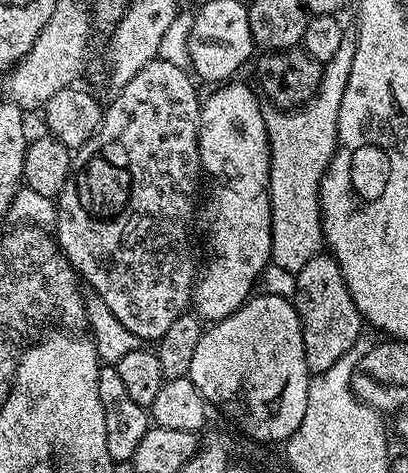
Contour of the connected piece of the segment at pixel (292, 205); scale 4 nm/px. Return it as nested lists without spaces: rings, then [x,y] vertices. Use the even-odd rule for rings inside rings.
[[[343,28],[340,51],[336,51],[332,60],[325,62],[322,82],[312,100],[300,109],[293,111],[270,111],[266,116],[266,134],[270,140],[270,210],[272,211],[272,251],[273,263],[267,265],[259,277],[259,290],[262,293],[276,295],[291,300],[295,293],[296,275],[323,248],[322,208],[318,192],[326,169],[334,158],[334,149],[338,146],[338,116],[340,99],[344,99],[344,87],[348,83],[348,71],[352,71],[352,55],[356,55],[356,33],[353,28]]]

